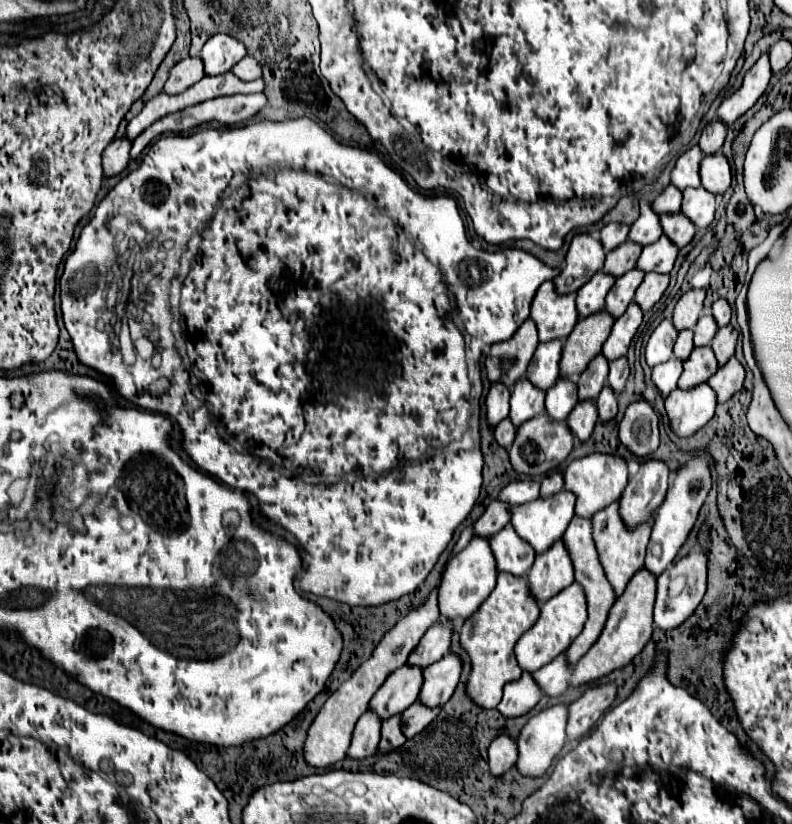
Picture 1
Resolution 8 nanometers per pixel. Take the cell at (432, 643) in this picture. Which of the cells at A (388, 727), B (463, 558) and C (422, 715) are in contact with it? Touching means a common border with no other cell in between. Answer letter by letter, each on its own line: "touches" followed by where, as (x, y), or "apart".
A: apart
B: touches (446, 621)
C: apart

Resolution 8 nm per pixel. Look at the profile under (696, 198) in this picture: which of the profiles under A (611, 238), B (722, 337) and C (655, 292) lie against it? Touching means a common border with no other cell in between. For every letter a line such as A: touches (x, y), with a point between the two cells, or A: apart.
A: apart
B: apart
C: apart

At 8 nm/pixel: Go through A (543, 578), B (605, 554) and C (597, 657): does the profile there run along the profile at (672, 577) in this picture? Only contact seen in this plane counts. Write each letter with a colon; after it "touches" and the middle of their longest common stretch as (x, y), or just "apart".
A: apart
B: apart
C: touches (653, 604)

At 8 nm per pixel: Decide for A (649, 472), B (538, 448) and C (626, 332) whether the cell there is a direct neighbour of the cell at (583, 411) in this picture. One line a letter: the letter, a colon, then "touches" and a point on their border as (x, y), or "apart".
A: apart
B: touches (570, 430)
C: apart

